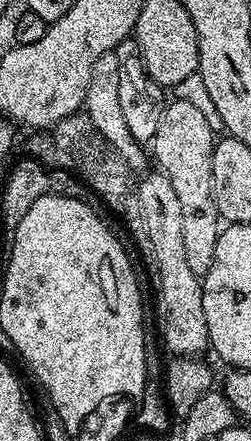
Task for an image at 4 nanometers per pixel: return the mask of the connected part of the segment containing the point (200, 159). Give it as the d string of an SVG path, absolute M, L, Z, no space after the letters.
M177 97L165 105L162 120L158 120L158 132L154 132L150 143L150 154L156 157L159 173L170 180L174 193L178 196L178 205L182 207L182 237L186 247L186 261L194 273L203 276L210 272L210 264L214 264L214 248L218 244L218 236L222 229L222 219L214 204L214 188L210 188L210 160L214 145L214 128L202 116L202 111L186 104L186 100Z

